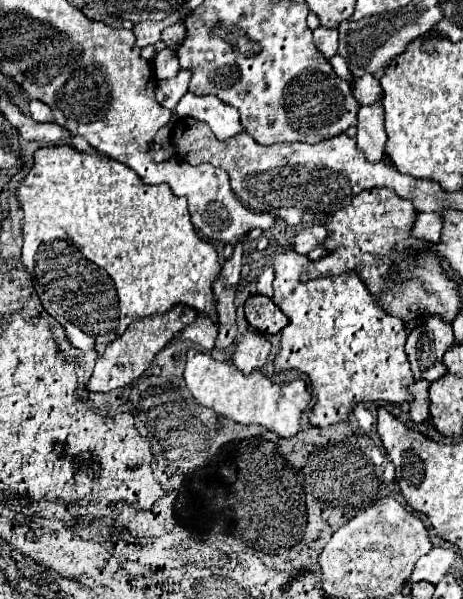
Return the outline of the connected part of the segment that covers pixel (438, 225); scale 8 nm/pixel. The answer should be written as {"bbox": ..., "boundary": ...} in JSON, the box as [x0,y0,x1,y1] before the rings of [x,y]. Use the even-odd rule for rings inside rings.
{"bbox":[412,213,442,243],"boundary":[[[418,213],[412,233],[416,233],[416,237],[424,237],[426,241],[432,241],[432,243],[442,241],[442,217],[438,213]]]}

